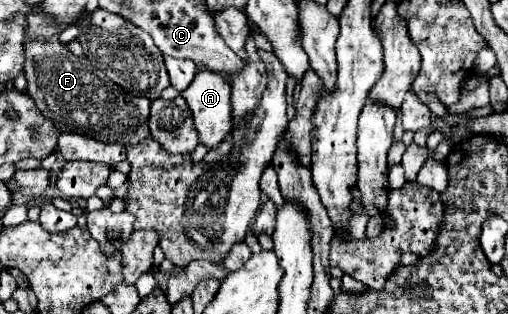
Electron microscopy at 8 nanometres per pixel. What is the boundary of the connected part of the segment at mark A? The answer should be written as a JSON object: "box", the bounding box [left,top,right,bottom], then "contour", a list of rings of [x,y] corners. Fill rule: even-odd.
{"box":[181,71,231,147],"contour":[[[199,71],[195,75],[195,79],[191,81],[191,85],[181,93],[183,99],[187,101],[191,113],[193,113],[193,121],[195,121],[195,129],[199,133],[199,143],[205,147],[217,147],[229,133],[231,133],[231,85],[229,81],[223,81],[219,73],[211,73],[211,71]]]}

